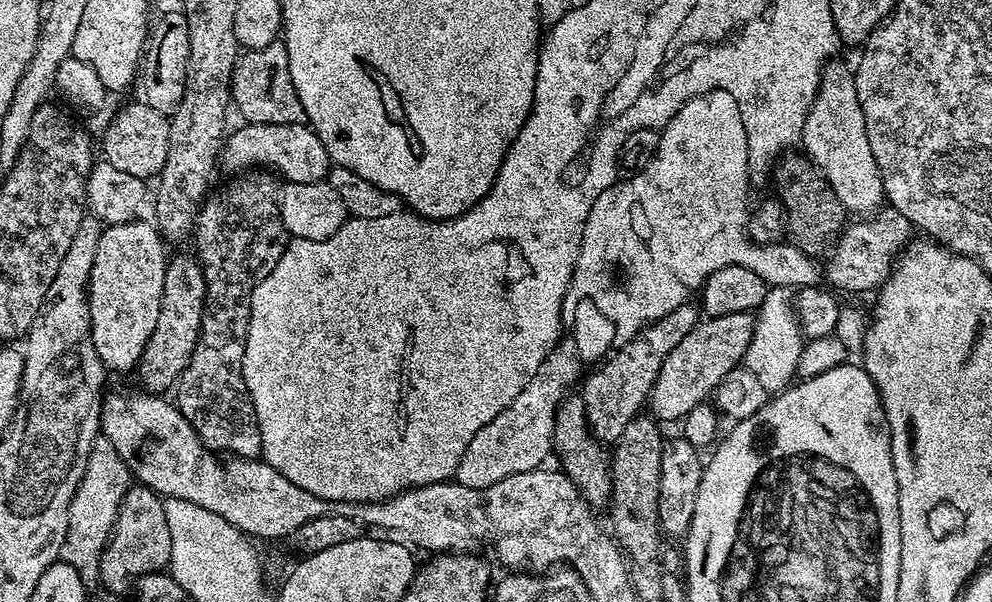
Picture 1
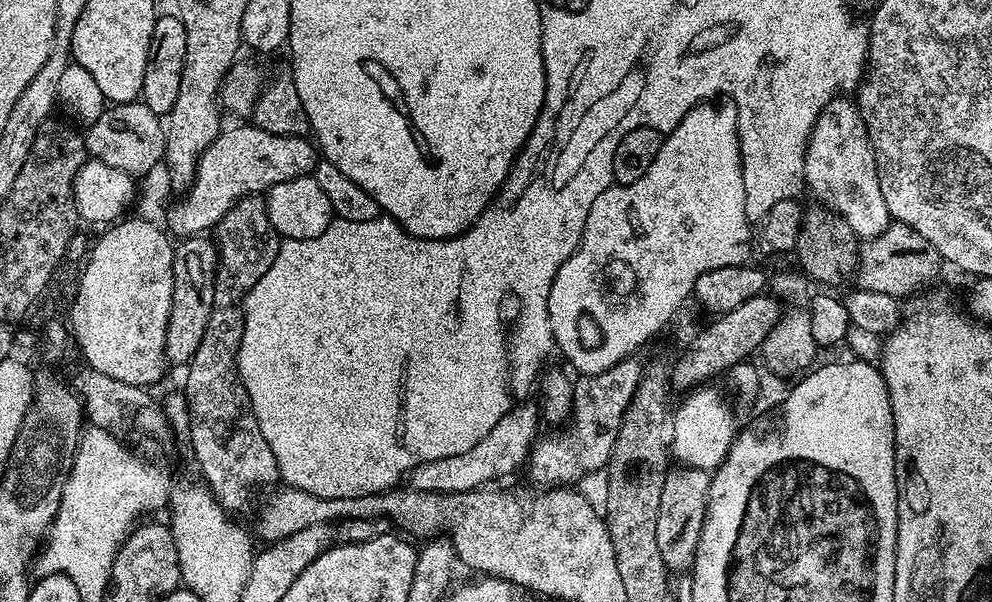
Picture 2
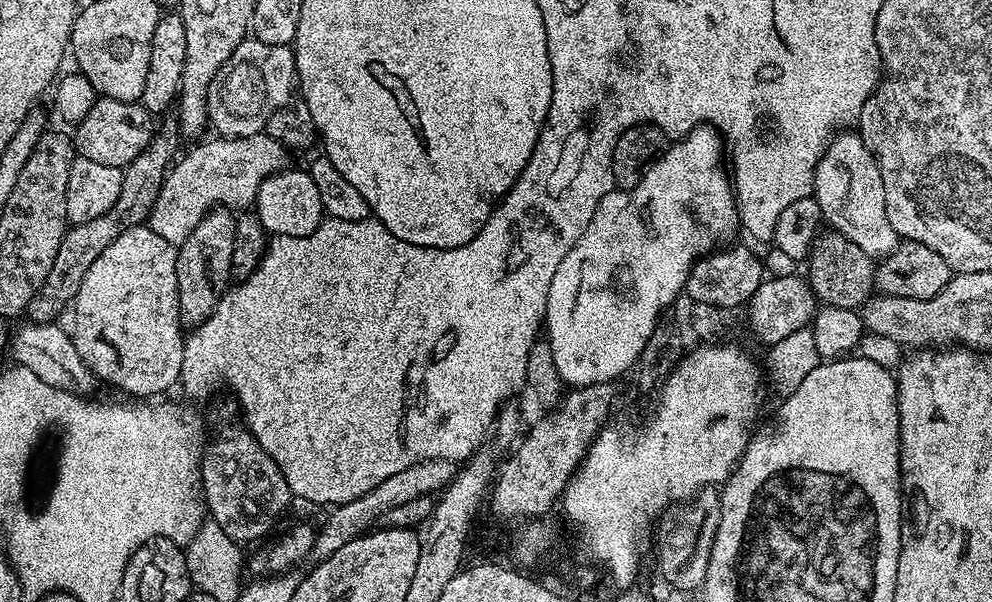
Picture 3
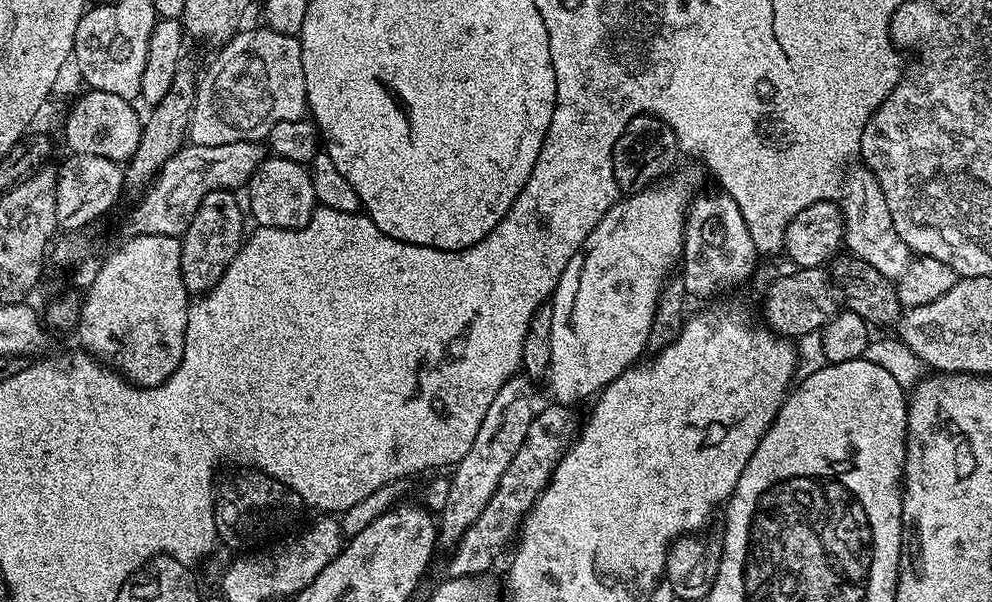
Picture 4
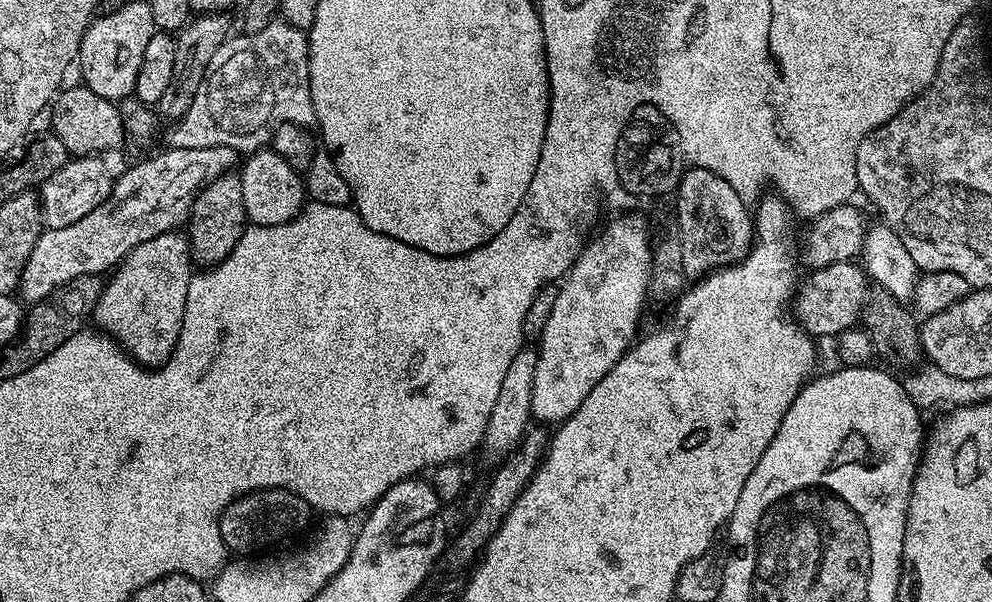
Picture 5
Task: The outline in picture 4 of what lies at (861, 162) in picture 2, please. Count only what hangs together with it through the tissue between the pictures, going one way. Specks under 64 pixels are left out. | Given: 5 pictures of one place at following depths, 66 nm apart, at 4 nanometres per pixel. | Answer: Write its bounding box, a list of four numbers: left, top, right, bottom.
[838,166,910,280]

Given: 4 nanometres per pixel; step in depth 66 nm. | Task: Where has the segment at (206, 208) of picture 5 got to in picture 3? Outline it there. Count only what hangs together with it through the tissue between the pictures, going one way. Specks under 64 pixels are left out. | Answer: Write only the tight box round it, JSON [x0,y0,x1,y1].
[176,206,237,326]

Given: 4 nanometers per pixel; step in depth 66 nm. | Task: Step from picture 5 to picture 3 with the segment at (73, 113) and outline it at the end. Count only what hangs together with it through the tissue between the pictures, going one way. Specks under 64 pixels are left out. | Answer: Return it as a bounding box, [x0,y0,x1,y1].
[74,99,154,170]

